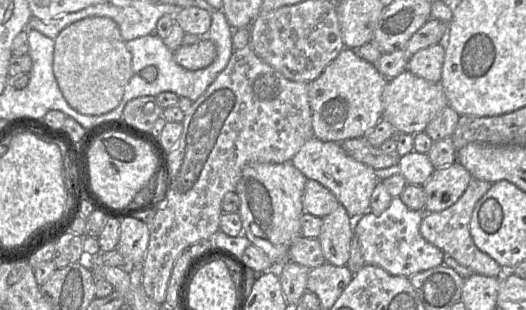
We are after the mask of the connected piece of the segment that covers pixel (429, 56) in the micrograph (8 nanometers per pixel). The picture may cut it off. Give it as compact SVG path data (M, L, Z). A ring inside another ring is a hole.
M438 43L411 55L407 71L433 83L441 83L445 43Z

